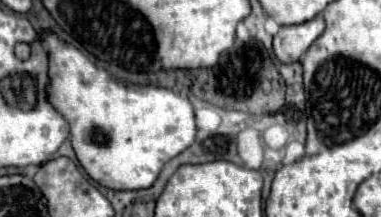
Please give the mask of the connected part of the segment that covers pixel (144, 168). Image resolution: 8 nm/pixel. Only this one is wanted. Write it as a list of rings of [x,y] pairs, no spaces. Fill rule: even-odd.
[[[51,29],[41,31],[39,39],[49,55],[49,83],[47,101],[67,119],[71,127],[71,145],[87,175],[103,187],[113,191],[147,189],[155,183],[163,165],[193,145],[197,125],[189,99],[165,89],[165,87],[125,87],[109,79],[109,73],[95,67],[77,47],[61,43]]]

